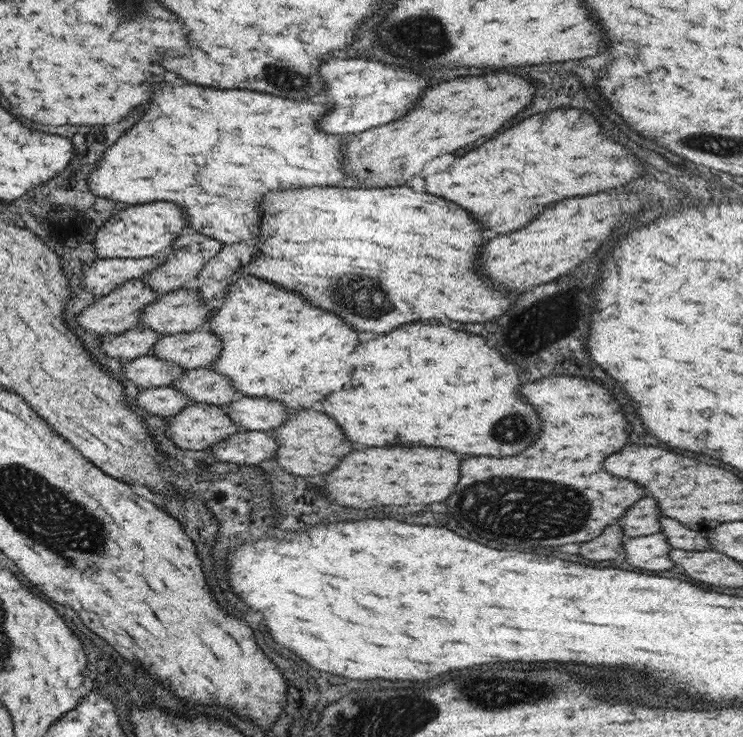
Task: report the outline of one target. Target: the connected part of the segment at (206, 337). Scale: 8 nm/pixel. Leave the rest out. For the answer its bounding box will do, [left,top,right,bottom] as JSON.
[150,330,219,370]

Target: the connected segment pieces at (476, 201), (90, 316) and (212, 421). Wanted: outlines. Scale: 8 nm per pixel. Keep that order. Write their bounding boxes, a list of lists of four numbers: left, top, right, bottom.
[[425,108,645,232],[75,279,159,336],[167,403,238,450]]

